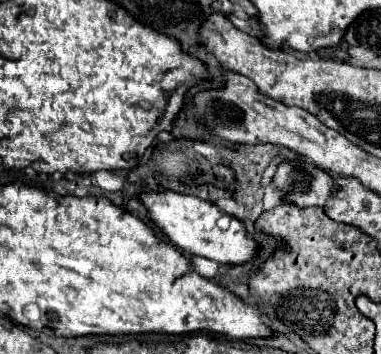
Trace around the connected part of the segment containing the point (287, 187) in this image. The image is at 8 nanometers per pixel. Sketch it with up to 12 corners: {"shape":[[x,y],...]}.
{"shape":[[301,155],[281,161],[271,183],[285,203],[325,207],[331,175]]}

